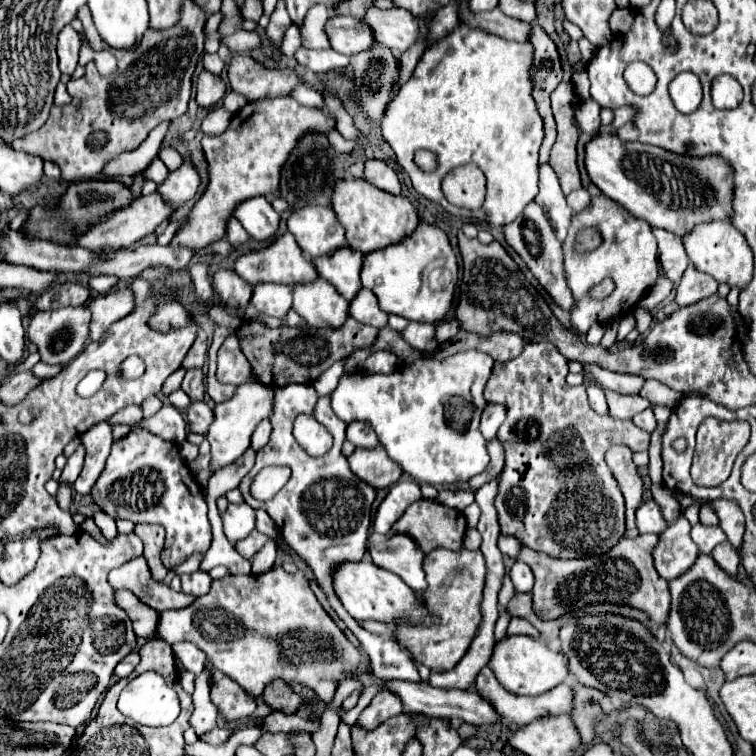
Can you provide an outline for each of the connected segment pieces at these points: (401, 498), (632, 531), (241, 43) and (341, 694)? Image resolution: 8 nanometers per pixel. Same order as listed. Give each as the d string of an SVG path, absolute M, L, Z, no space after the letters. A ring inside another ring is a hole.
M412 479L398 481L386 499L380 503L376 517L374 517L374 531L378 533L390 533L392 525L402 517L406 507L410 507L414 501L418 501L420 495L420 485Z
M612 445L606 451L606 463L624 495L626 525L624 536L634 538L638 536L635 513L642 501L642 479L632 461L632 451L626 445Z
M236 31L234 35L224 35L220 37L220 43L224 43L232 53L244 53L244 51L252 51L260 45L260 37L252 31Z
M346 679L340 687L338 687L338 691L336 691L336 695L334 695L334 701L332 701L332 709L334 711L338 711L338 707L342 705L342 701L354 691L354 689L362 689L362 685L358 683L358 681L350 681L350 679Z

